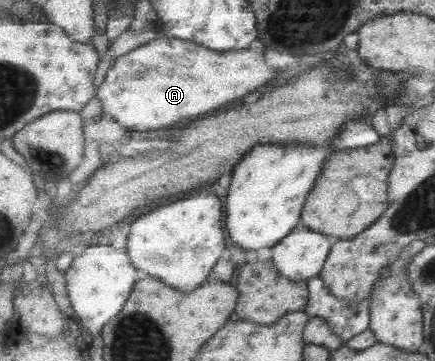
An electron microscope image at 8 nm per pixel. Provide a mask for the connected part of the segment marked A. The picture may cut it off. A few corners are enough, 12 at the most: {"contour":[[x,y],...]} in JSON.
{"contour":[[162,36],[96,96],[127,129],[172,127],[280,77],[250,48]]}

